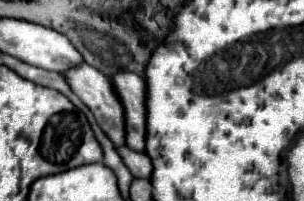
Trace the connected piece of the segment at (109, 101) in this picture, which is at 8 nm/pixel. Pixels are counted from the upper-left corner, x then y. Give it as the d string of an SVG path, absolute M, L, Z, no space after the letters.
M79 64L65 72L69 86L73 92L91 108L97 124L111 138L111 142L119 148L125 146L125 116L123 104L113 90L113 82L109 76L101 74L97 68L89 64Z

